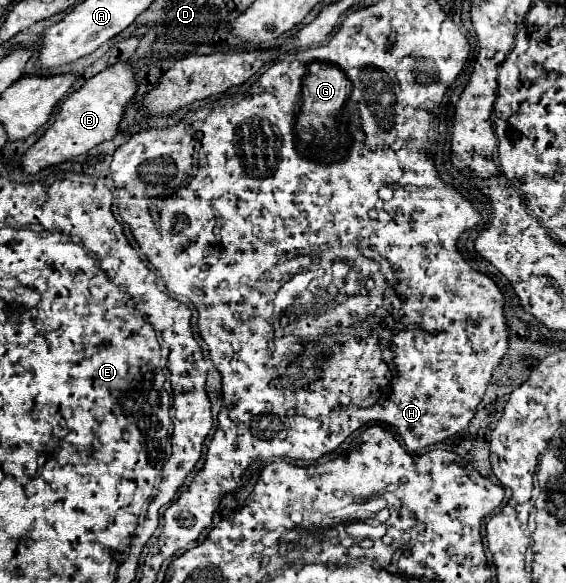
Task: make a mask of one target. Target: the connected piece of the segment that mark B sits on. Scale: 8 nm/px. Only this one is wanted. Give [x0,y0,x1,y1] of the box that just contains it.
[19,62,137,174]

